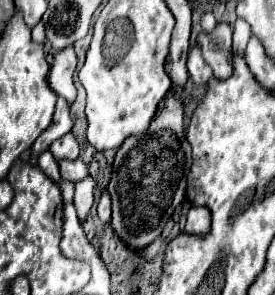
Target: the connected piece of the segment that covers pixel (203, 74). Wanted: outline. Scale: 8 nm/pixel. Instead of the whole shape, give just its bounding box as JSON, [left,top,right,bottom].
[188,45,212,87]

